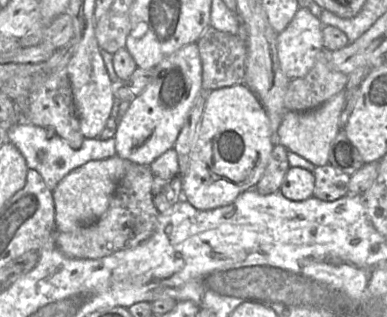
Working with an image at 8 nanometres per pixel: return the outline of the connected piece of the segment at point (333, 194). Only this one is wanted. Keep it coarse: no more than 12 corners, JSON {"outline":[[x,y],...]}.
{"outline":[[316,166],[313,196],[334,201],[348,194],[350,176]]}

